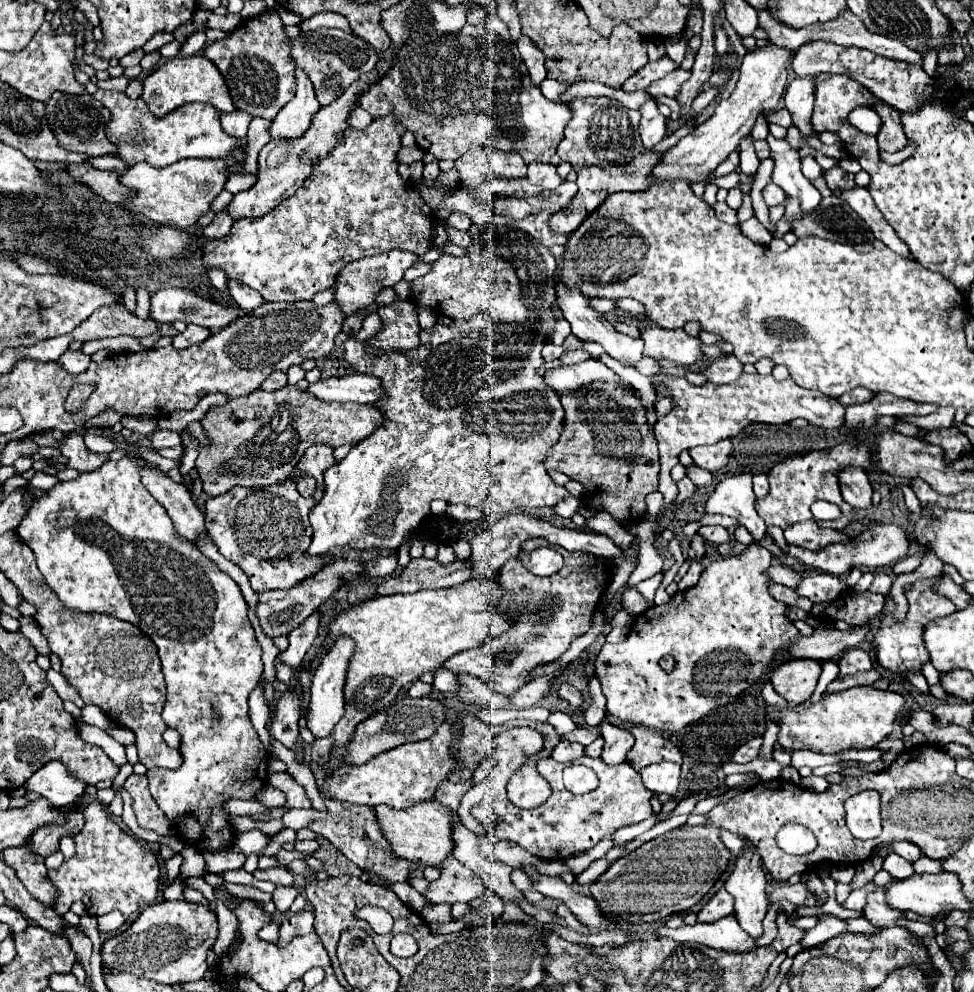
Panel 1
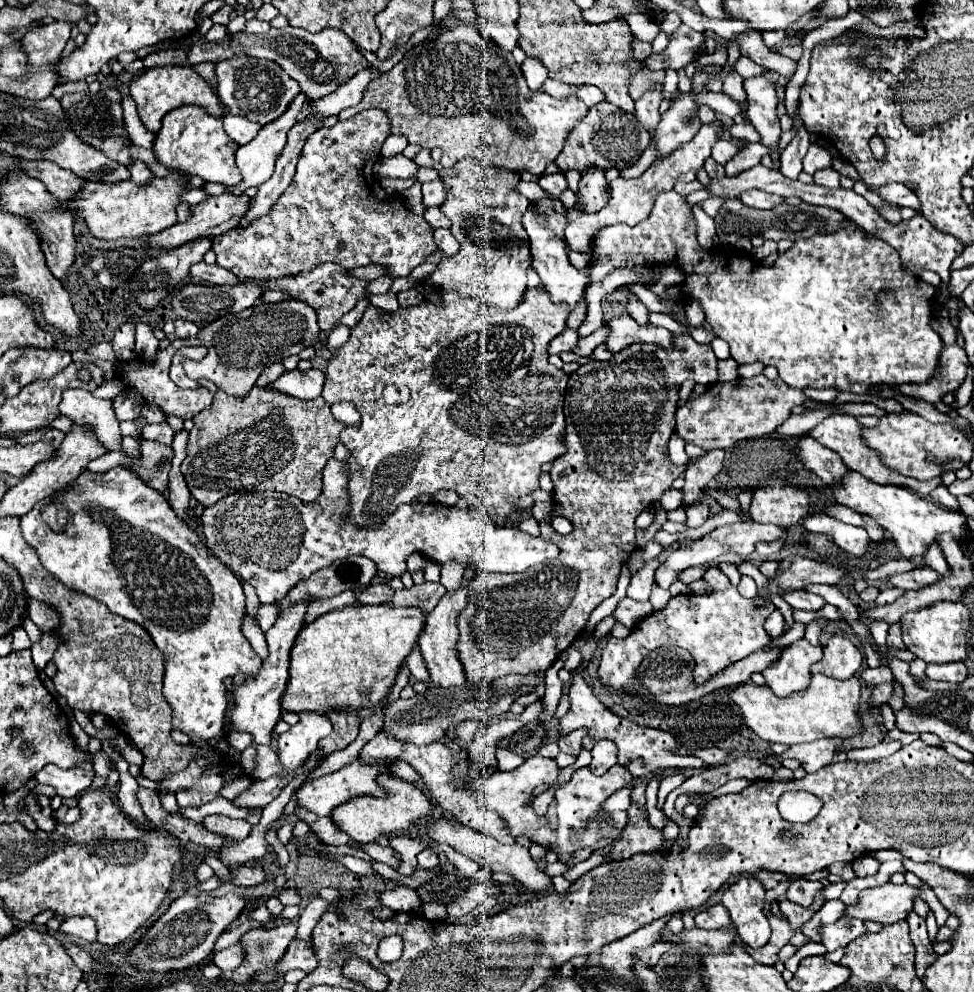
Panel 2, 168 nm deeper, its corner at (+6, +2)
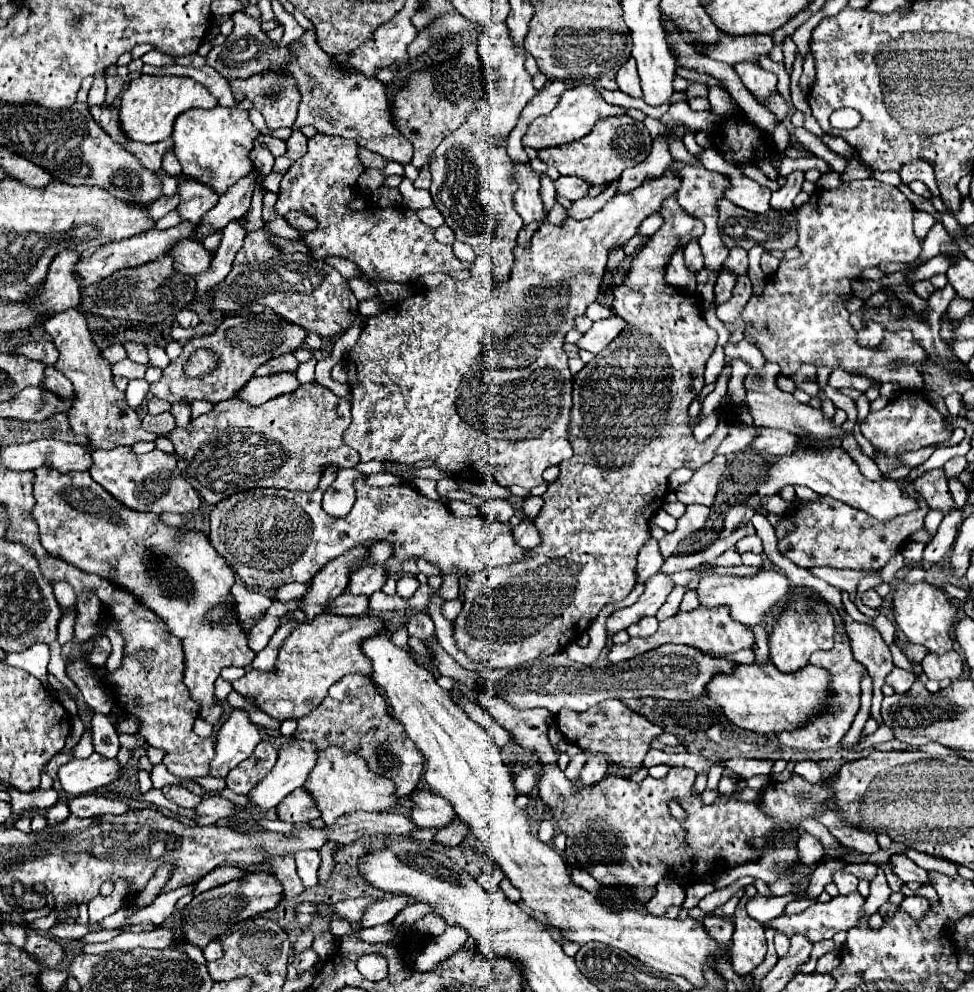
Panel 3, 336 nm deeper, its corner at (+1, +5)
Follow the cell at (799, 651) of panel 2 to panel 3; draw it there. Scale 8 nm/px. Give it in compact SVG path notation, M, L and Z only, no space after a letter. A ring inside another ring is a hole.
M794 594L788 606L780 612L774 628L768 636L770 660L782 672L796 672L808 664L808 658L816 650L830 650L834 646L834 618L828 604L814 594Z

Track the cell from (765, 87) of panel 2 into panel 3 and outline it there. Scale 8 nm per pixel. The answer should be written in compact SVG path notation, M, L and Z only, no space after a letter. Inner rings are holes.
M738 62L738 66L734 66L736 74L740 76L742 84L758 98L764 100L768 98L772 92L776 92L776 74L760 68L756 62Z

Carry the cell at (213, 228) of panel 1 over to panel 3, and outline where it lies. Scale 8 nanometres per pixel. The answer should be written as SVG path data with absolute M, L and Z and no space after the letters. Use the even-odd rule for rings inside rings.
M166 256L162 260L142 264L138 268L126 268L118 270L118 274L112 274L110 278L90 284L82 288L80 292L80 304L76 306L78 312L102 316L102 318L120 318L134 324L158 324L166 320L168 316L174 316L180 312L192 298L194 298L194 278L184 276L172 268L172 258Z

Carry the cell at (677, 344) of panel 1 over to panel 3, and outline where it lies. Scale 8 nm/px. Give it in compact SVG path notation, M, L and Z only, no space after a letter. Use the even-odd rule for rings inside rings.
M612 314L606 320L598 320L594 322L594 326L576 342L576 346L580 350L586 350L590 354L600 354L626 326L626 322L622 318L618 318L616 314Z

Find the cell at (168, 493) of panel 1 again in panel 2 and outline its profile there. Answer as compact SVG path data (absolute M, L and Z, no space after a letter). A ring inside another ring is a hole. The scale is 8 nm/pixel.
M67 389L59 409L63 415L73 419L73 423L91 429L91 433L107 451L119 451L127 455L121 445L121 429L111 399L97 399L85 389Z

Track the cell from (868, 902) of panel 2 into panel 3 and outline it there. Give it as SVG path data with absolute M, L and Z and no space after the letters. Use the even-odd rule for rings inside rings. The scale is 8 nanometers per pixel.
M850 892L850 894L846 894L846 896L836 896L836 898L832 898L830 902L816 902L816 904L812 904L810 908L806 908L804 912L800 912L800 914L792 914L792 916L788 916L788 914L782 914L782 916L778 916L778 918L774 918L774 920L770 920L770 922L766 922L764 924L764 928L772 928L772 930L776 930L776 932L780 932L780 934L784 934L784 936L792 936L792 934L802 934L802 936L806 936L806 940L808 942L812 942L812 944L816 944L816 942L820 942L820 940L828 940L828 938L832 938L836 932L840 932L840 930L850 930L850 928L854 928L856 924L858 924L858 920L864 916L864 912L862 912L862 904L864 904L864 898L858 894L858 892Z

